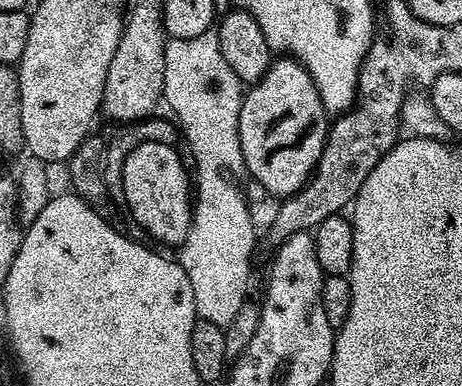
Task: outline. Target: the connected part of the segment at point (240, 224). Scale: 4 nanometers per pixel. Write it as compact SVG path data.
M217 31L196 34L196 38L167 39L164 50L164 86L162 100L170 107L169 115L176 121L181 135L194 155L196 172L196 195L192 200L193 212L186 241L180 245L180 263L192 282L194 310L199 320L207 320L221 326L232 322L236 314L247 303L246 291L250 288L250 259L254 256L254 235L256 229L249 217L243 189L234 185L225 176L226 168L242 164L242 151L238 137L238 115L242 105L244 85L232 74L232 66L224 62L224 54L218 49Z

